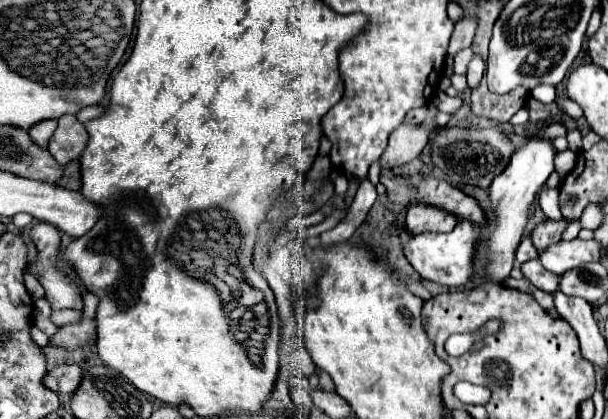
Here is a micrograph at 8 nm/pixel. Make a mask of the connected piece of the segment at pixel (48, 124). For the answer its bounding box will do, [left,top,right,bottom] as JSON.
[29,119,57,149]

